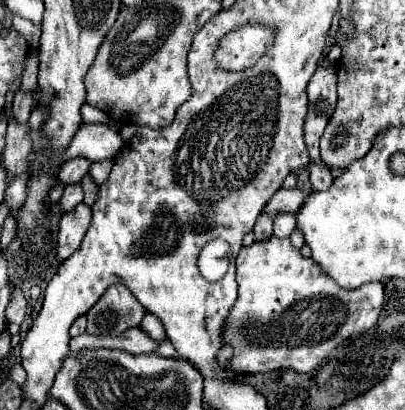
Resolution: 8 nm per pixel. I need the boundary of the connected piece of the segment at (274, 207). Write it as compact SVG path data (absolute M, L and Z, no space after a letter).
M291 188L291 190L277 190L271 198L271 202L267 202L265 206L265 212L271 214L273 218L277 214L283 214L283 212L289 212L289 214L295 214L299 210L299 206L303 206L305 198L309 196L311 192L303 190L303 188Z

